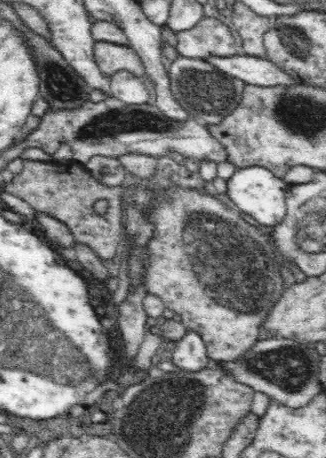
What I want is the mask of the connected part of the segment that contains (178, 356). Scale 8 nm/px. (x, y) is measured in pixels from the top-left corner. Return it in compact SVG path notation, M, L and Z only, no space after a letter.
M188 329L186 334L177 341L171 361L175 366L186 371L202 371L202 368L210 363L202 335L198 334L198 331Z

